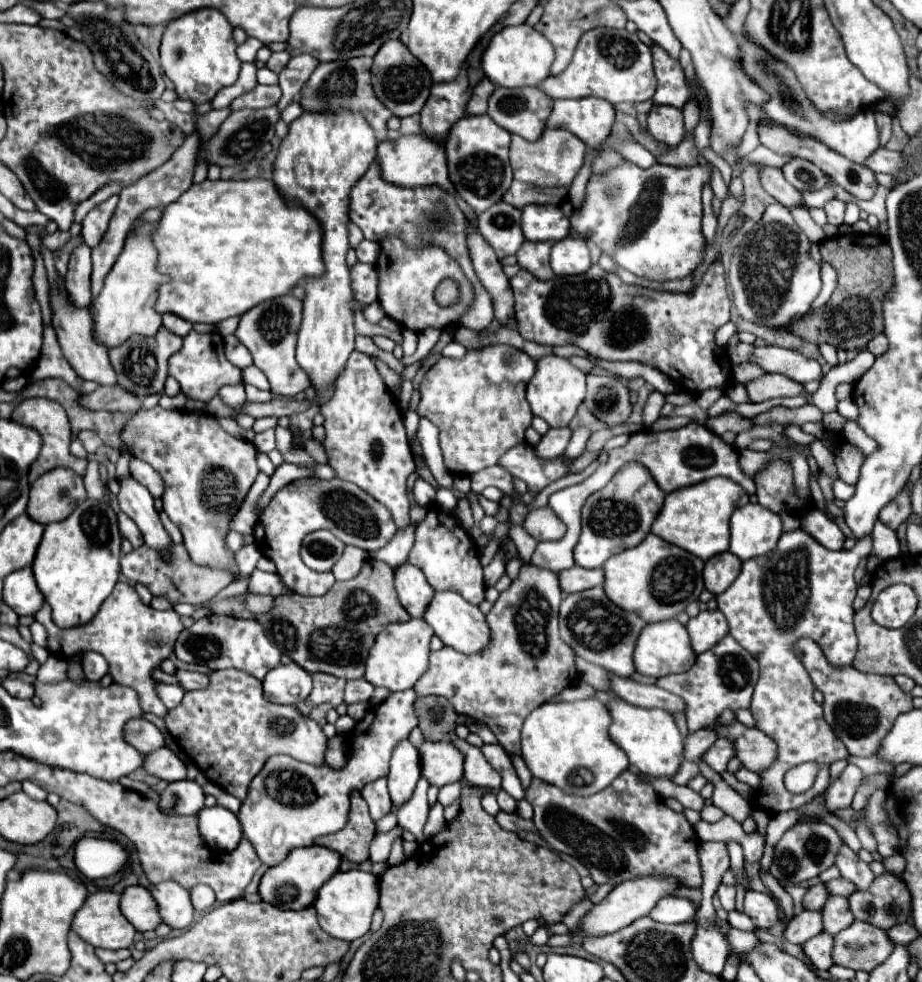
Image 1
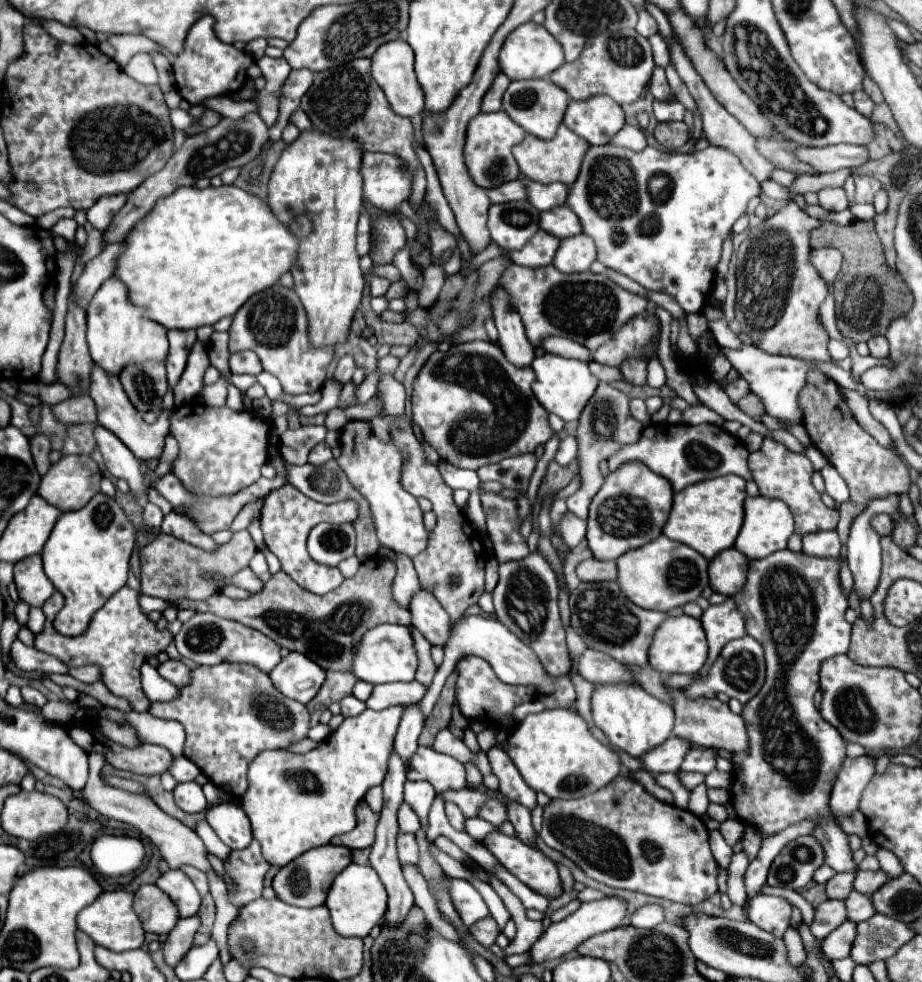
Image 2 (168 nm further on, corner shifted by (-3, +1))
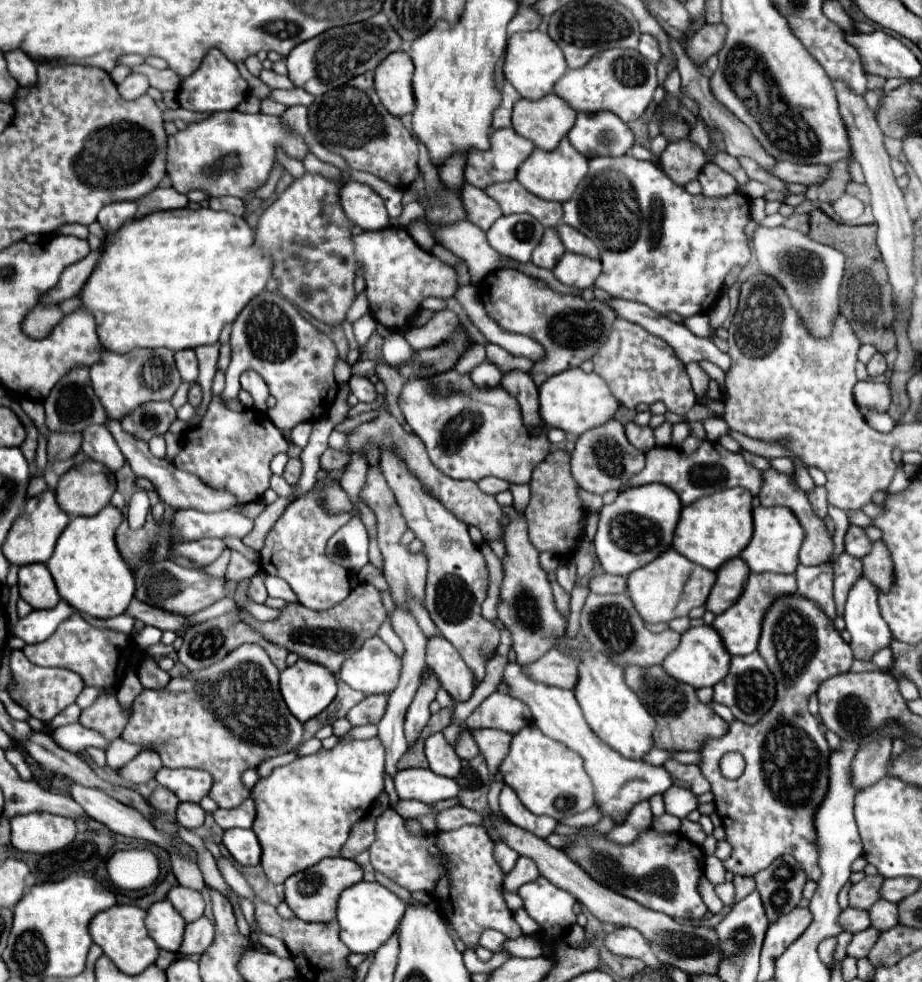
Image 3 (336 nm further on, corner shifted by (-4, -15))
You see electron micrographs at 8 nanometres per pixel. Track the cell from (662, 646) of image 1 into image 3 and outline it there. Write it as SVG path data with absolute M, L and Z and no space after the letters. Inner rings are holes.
M699 626L689 628L681 636L681 644L663 660L661 666L675 680L681 680L693 688L703 688L703 686L715 686L721 680L721 676L729 672L729 660L731 656L725 654L725 646L719 640L719 634L711 626Z

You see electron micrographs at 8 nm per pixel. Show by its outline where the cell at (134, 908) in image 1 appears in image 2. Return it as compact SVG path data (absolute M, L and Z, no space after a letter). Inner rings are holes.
M156 884L140 886L140 890L134 896L134 908L144 924L144 930L154 934L166 936L180 918L172 898L166 892L162 892Z

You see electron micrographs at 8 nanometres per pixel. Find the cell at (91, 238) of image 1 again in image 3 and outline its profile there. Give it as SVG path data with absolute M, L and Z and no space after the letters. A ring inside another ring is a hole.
M115 202L115 204L107 204L99 212L97 222L105 230L105 234L109 234L109 232L115 232L117 228L121 228L127 220L133 220L135 218L135 210L137 210L137 202Z

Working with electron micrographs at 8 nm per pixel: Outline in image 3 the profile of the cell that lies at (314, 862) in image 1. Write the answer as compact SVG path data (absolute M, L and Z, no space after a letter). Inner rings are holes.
M325 858L319 864L293 874L285 882L285 902L295 912L297 918L305 922L331 922L335 918L335 908L339 894L349 888L351 884L357 884L363 880L363 870L357 862L347 858Z

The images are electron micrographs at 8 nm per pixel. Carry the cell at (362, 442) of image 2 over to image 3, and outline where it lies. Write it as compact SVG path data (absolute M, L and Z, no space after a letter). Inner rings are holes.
M369 466L367 470L367 480L365 480L365 486L361 490L361 500L375 512L375 518L377 518L377 542L379 542L379 548L381 548L381 554L383 554L383 560L385 560L385 566L383 566L383 574L391 586L391 592L393 592L393 600L401 606L405 606L405 594L407 590L417 596L421 602L423 602L423 592L425 592L425 576L427 576L427 558L423 556L423 552L411 552L409 546L401 544L401 536L405 534L407 530L407 522L405 518L401 516L401 510L399 506L395 504L395 496L393 492L389 490L387 486L387 480L383 476L383 472L379 470L379 466Z

